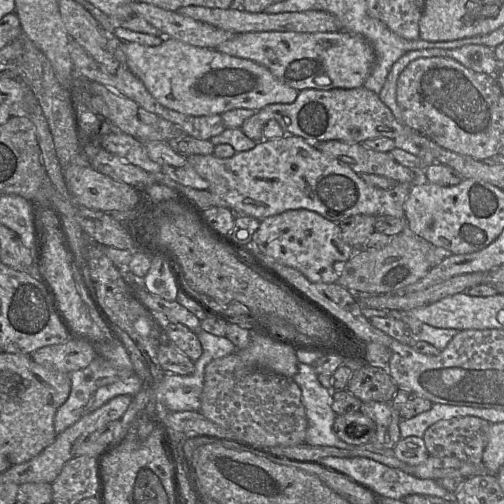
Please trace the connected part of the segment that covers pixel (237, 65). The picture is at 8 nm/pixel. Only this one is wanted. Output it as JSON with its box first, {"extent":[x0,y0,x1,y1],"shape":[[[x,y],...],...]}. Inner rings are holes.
{"extent":[122,37,298,116],"shape":[[[164,37],[158,46],[122,43],[131,72],[164,107],[190,116],[207,116],[237,109],[260,110],[270,104],[290,104],[298,90],[277,80],[265,66],[216,49],[193,46]]]}

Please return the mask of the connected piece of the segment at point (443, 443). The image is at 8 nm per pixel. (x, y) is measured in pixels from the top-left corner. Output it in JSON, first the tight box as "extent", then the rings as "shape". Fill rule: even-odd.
{"extent":[424,416,491,467],"shape":[[[475,416],[440,420],[424,433],[429,456],[454,456],[477,467],[484,467],[482,454],[489,438],[491,423]]]}

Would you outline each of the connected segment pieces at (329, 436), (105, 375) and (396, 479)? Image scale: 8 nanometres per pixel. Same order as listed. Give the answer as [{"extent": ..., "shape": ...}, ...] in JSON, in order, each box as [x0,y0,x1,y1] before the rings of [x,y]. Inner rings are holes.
[{"extent":[292,363,354,449],"shape":[[[298,363],[298,372],[292,378],[300,387],[308,427],[305,443],[311,446],[329,446],[339,449],[354,448],[340,440],[333,430],[336,416],[332,409],[332,389],[323,387],[311,365]]]},{"extent":[54,355,142,434],"shape":[[[97,355],[89,366],[70,373],[71,391],[68,399],[57,409],[54,428],[57,434],[73,425],[81,417],[93,412],[112,398],[119,395],[135,396],[142,388],[142,380],[133,370],[113,365],[107,359]]]},{"extent":[318,457,450,500],"shape":[[[326,457],[318,462],[320,465],[333,468],[343,475],[349,477],[358,484],[371,490],[377,497],[386,497],[401,500],[407,495],[423,494],[439,498],[450,497],[449,492],[441,487],[436,480],[420,479],[402,472],[399,469],[391,468],[375,460],[365,457],[339,458]]]}]

